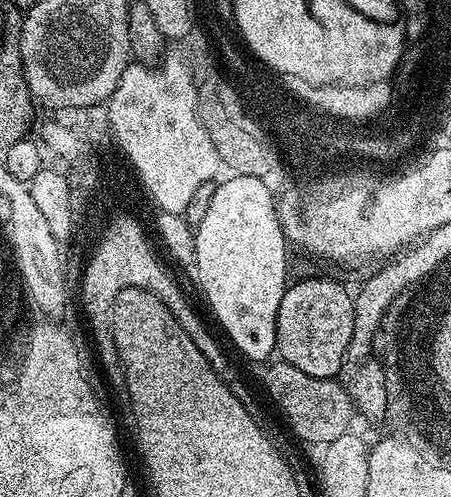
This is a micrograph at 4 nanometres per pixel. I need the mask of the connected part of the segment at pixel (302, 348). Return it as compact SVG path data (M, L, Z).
M301 279L298 283L290 282L283 293L283 301L279 301L279 313L277 314L277 349L276 354L280 362L295 365L302 373L308 373L311 377L320 379L332 379L340 376L341 366L343 365L343 353L347 353L347 344L351 341L353 332L353 295L341 283L336 283L333 279Z

